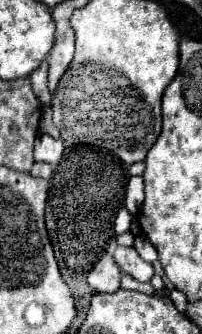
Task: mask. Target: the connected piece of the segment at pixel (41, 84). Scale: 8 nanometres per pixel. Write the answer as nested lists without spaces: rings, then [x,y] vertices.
[[[44,61],[36,71],[32,71],[30,75],[30,83],[32,83],[32,91],[34,95],[42,101],[44,107],[50,105],[50,91],[48,91],[48,69],[49,64]]]

